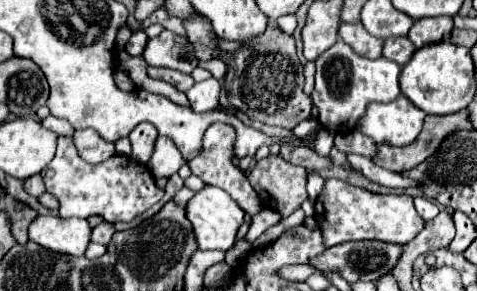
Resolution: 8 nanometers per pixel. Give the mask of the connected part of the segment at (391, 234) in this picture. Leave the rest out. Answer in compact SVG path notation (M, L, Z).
M327 179L323 193L315 203L315 219L323 231L325 245L339 245L347 241L363 241L363 239L379 239L385 243L409 243L425 225L425 221L417 215L413 207L411 195L381 195L369 193L367 189L353 187L339 179Z

